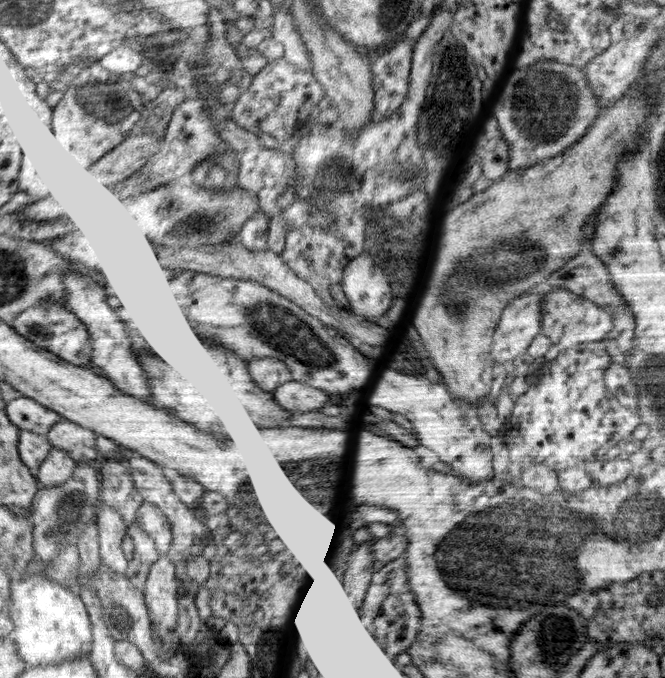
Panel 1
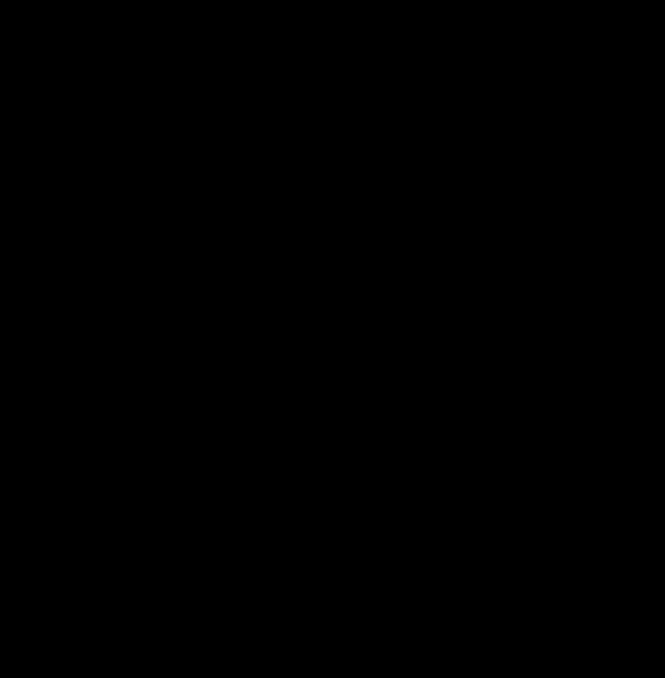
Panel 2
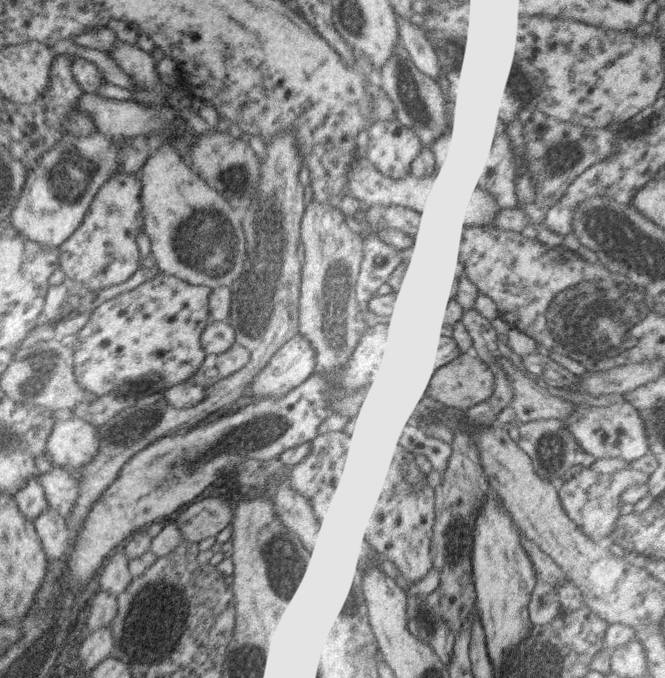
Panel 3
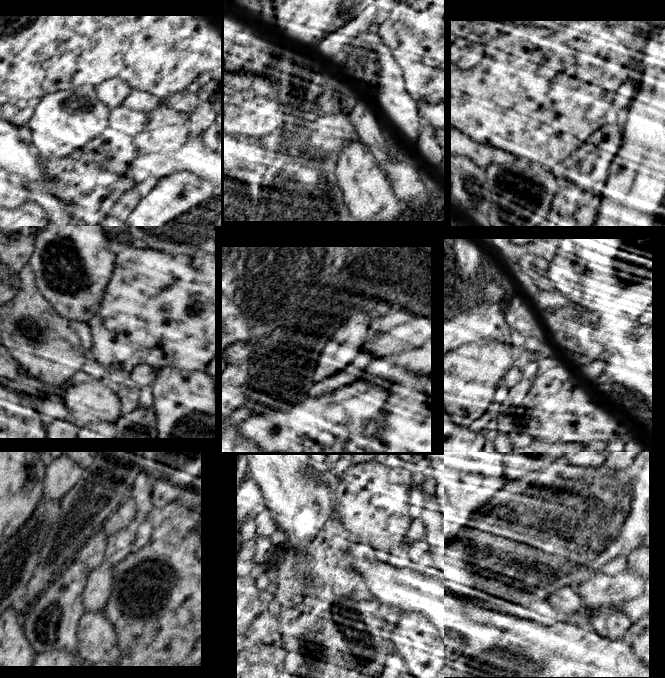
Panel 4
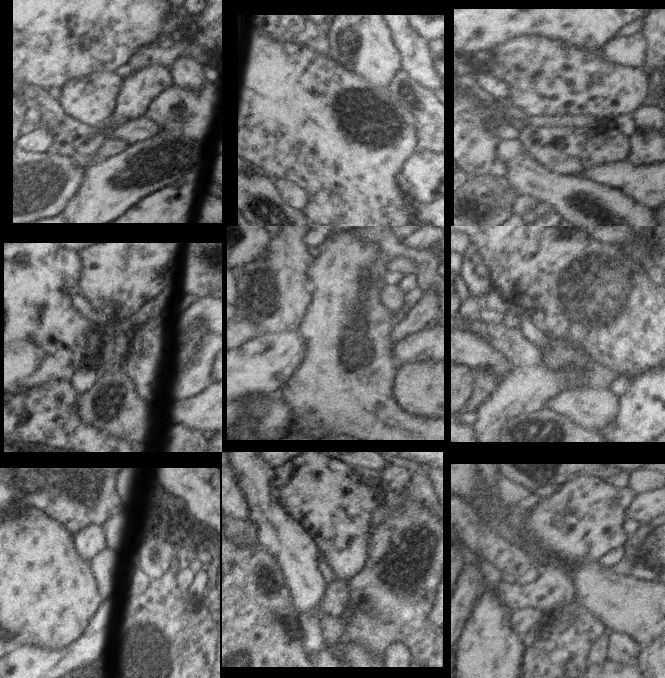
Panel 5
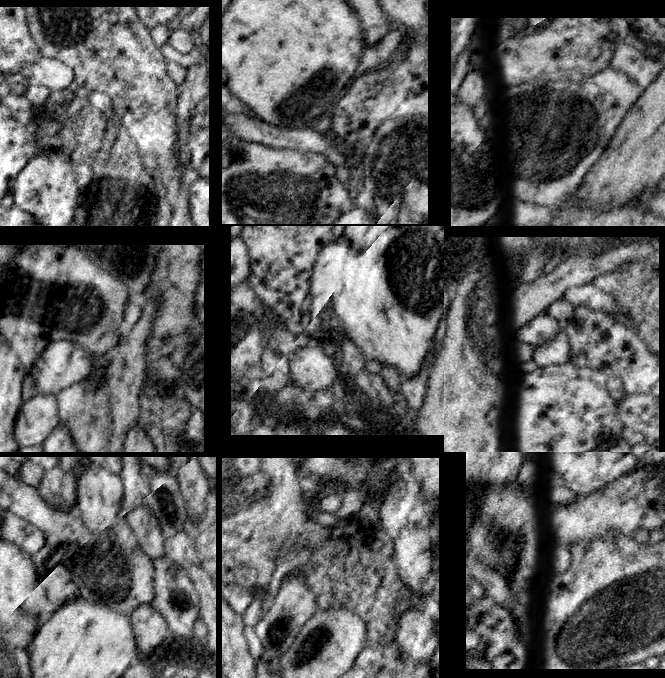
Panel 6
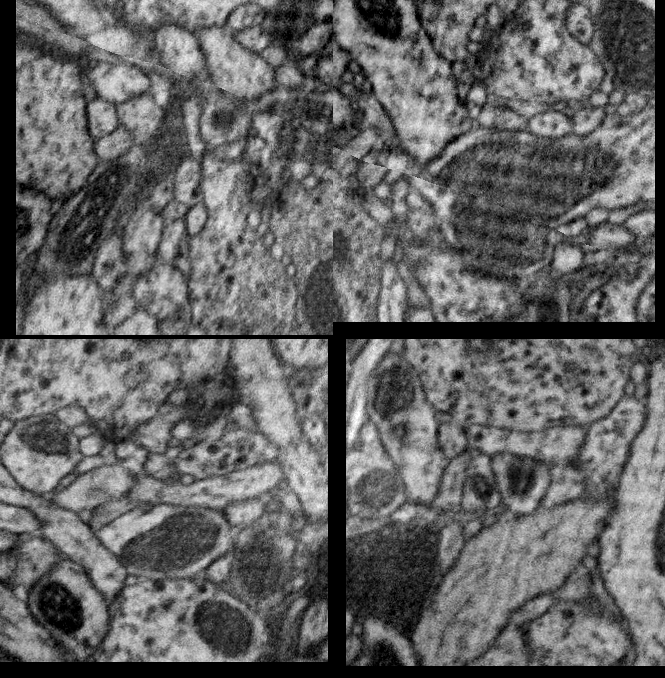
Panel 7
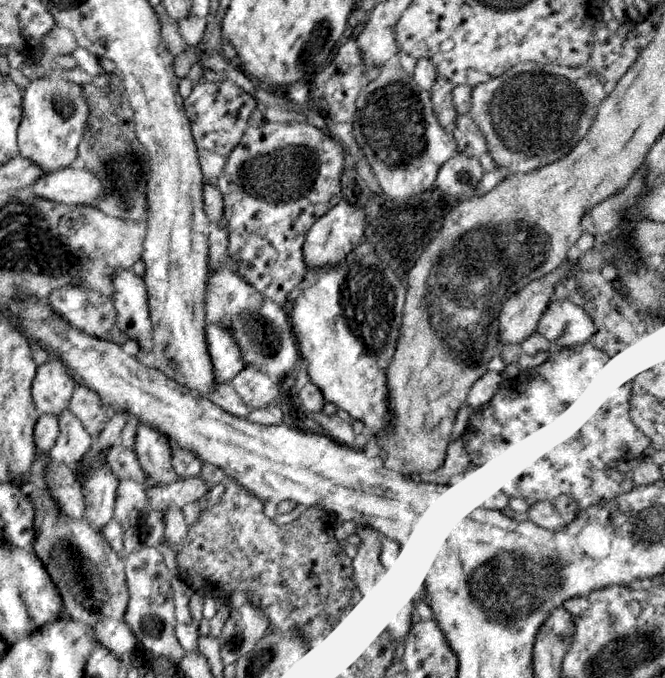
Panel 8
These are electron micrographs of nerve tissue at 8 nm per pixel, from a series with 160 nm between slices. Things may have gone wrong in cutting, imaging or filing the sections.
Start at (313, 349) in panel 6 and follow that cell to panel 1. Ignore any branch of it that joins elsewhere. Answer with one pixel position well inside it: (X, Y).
(299, 398)

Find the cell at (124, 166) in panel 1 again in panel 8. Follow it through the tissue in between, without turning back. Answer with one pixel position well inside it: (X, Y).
(19, 173)

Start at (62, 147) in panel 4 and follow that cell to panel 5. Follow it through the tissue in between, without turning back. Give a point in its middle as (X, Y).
(90, 98)

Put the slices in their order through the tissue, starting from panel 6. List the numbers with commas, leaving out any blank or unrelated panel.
6, 8, 1, 7, 4, 3, 5

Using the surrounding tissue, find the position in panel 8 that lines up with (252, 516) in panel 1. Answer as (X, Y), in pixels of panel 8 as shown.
(243, 495)

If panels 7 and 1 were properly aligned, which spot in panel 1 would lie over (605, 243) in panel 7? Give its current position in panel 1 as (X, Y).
(653, 602)

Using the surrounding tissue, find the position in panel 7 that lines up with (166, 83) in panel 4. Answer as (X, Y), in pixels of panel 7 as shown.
(127, 414)

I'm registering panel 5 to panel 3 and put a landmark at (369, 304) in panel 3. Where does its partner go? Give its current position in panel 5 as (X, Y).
(401, 300)

